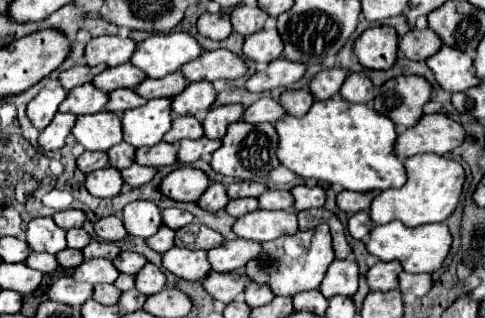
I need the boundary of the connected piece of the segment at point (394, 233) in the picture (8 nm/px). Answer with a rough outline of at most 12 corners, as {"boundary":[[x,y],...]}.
{"boundary":[[445,224],[375,226],[367,250],[405,272],[435,272],[453,244]]}

